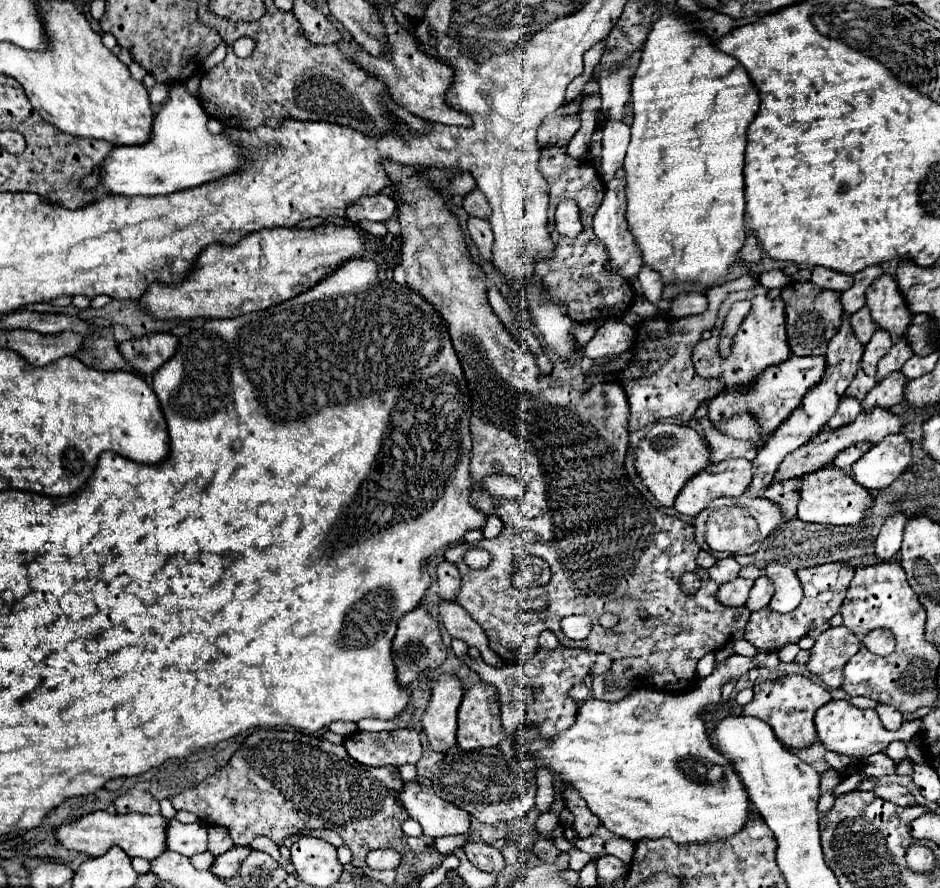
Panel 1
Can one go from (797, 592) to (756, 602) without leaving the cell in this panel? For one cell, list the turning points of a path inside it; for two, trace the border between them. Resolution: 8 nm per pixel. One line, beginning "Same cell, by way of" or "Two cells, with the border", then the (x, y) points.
Two cells, with the border (765, 574), (773, 581), (774, 586), (774, 594), (771, 598), (771, 601), (769, 602), (768, 607)

